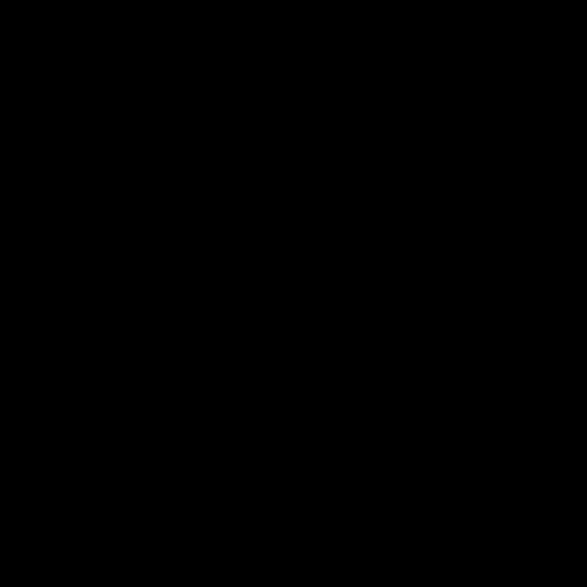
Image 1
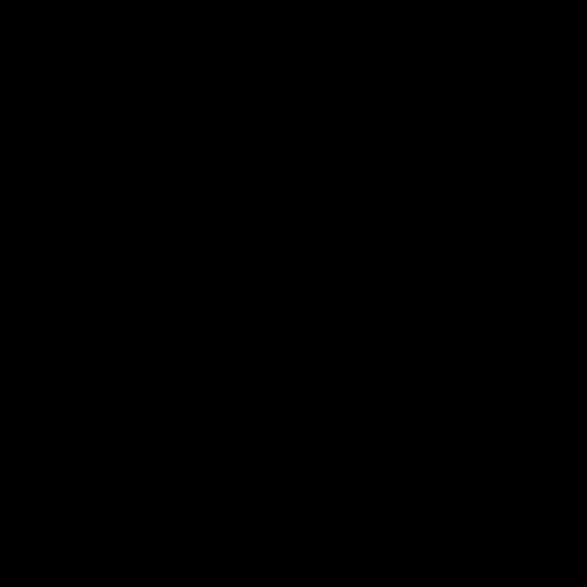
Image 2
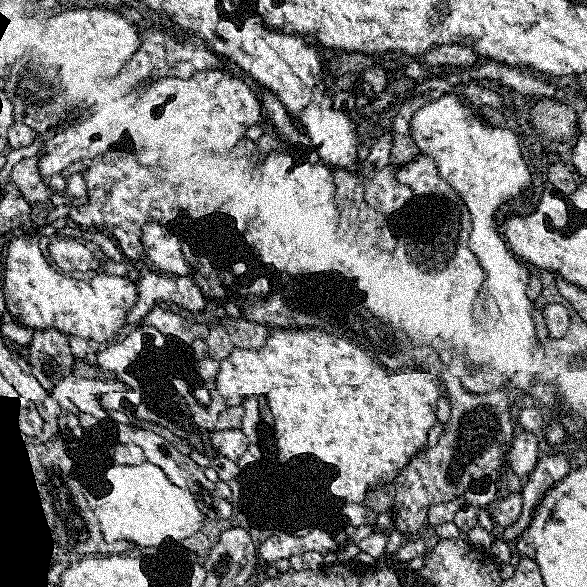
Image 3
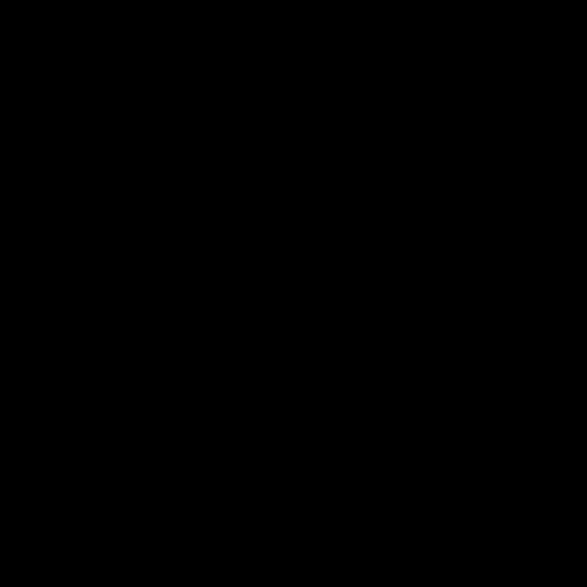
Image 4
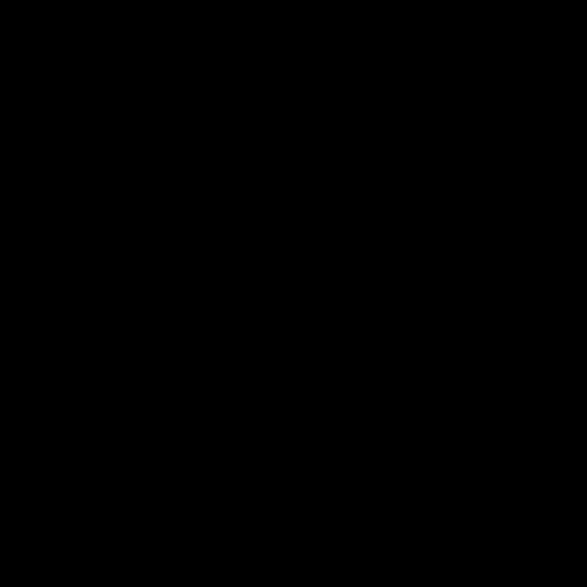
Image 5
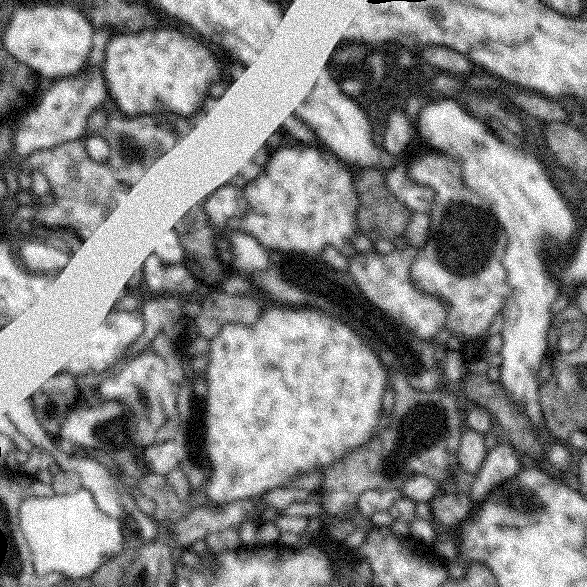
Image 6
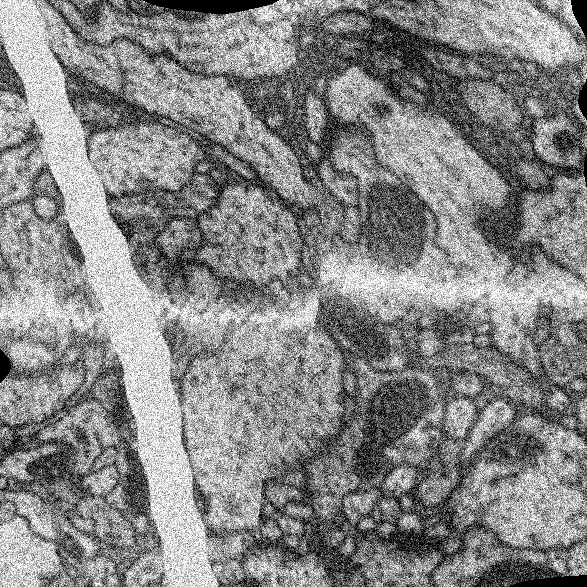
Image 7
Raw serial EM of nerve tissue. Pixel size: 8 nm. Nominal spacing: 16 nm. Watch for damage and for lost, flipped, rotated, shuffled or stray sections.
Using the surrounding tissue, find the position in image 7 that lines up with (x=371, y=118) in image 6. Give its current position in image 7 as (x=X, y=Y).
(x=296, y=151)

